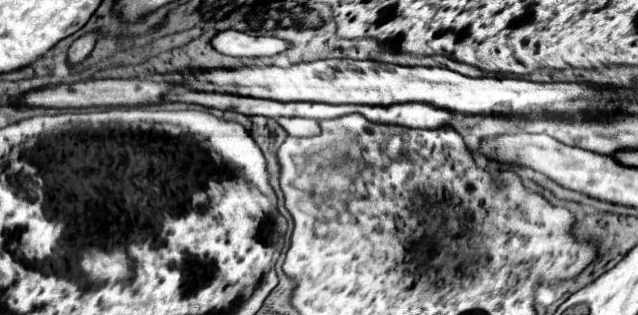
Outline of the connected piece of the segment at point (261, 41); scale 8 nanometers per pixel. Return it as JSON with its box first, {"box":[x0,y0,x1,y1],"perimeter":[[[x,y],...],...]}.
{"box":[211,31,289,57],"perimeter":[[[219,31],[211,37],[211,47],[215,47],[223,55],[233,57],[261,57],[261,55],[275,55],[289,47],[289,43],[275,39],[275,37],[263,37],[263,35],[249,35],[241,31]]]}

